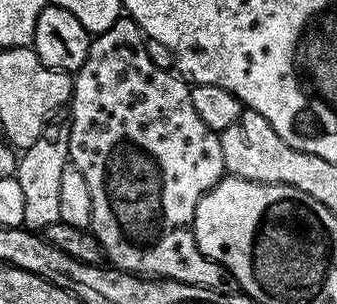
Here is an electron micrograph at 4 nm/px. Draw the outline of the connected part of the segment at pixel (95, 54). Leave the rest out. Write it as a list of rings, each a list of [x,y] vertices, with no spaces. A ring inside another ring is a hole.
[[[129,17],[118,18],[112,25],[112,29],[91,38],[88,57],[84,61],[84,65],[74,75],[74,93],[71,95],[68,104],[68,112],[70,111],[70,116],[68,116],[70,124],[70,163],[76,169],[80,169],[84,181],[88,181],[88,190],[92,193],[92,221],[90,227],[93,235],[98,239],[98,244],[102,247],[102,254],[109,266],[147,279],[175,279],[181,283],[191,283],[197,287],[217,288],[221,284],[218,282],[224,279],[224,271],[198,248],[198,242],[194,236],[194,214],[200,197],[211,191],[227,174],[224,165],[222,137],[219,132],[208,129],[208,125],[204,125],[204,121],[200,121],[200,116],[196,114],[196,109],[192,105],[191,84],[175,74],[173,70],[170,70],[171,72],[165,71],[150,56],[149,49],[151,50],[146,36],[142,34],[141,29]]]

